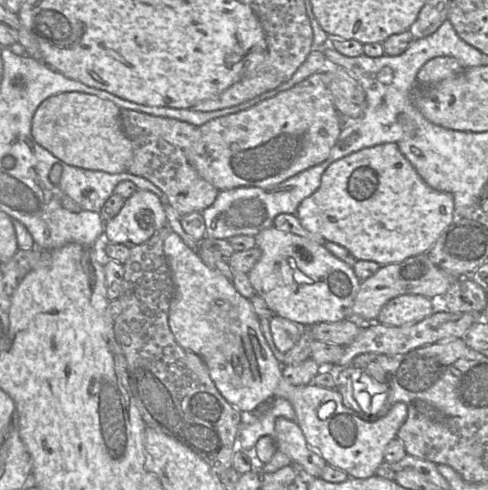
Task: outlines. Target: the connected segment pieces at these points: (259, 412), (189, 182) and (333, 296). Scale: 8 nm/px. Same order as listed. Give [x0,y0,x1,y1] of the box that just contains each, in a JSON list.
[[236,398,296,451],[120,109,219,216],[247,226,361,325]]

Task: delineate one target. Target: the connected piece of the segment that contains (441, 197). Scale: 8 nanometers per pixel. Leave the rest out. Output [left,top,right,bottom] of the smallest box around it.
[296,143,455,266]

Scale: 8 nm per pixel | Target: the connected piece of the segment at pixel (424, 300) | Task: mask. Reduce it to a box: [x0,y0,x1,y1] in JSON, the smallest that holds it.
[377,294,437,326]

